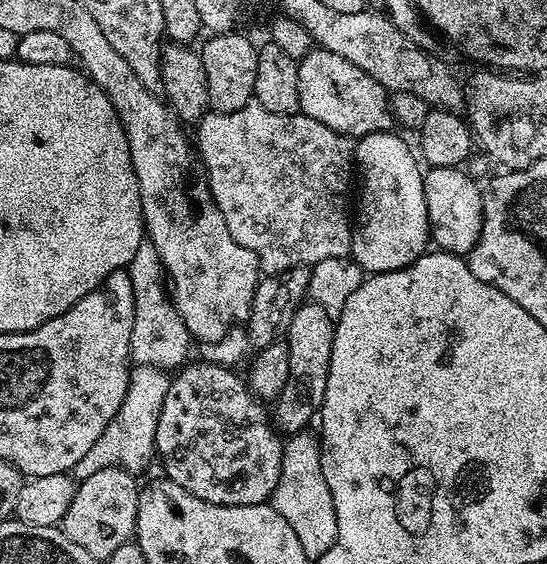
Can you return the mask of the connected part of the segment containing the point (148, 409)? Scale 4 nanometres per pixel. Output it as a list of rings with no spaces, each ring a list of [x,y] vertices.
[[[136,365],[129,374],[128,392],[123,405],[116,411],[116,416],[107,424],[95,445],[91,446],[83,458],[76,463],[72,475],[78,480],[86,480],[96,471],[118,467],[134,474],[141,473],[151,458],[156,455],[154,446],[155,429],[158,425],[159,412],[170,388],[170,377],[152,366]]]

